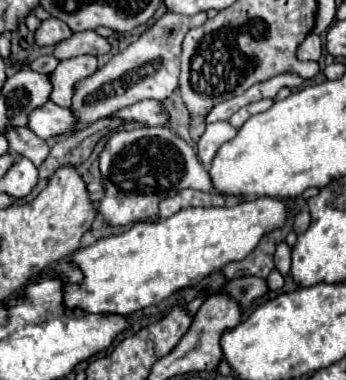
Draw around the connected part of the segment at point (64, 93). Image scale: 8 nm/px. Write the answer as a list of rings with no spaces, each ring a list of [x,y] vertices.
[[[79,55],[65,59],[57,65],[57,69],[49,75],[53,91],[51,91],[51,101],[57,103],[59,107],[71,107],[73,91],[75,85],[81,79],[87,79],[97,71],[97,59],[93,55]]]

